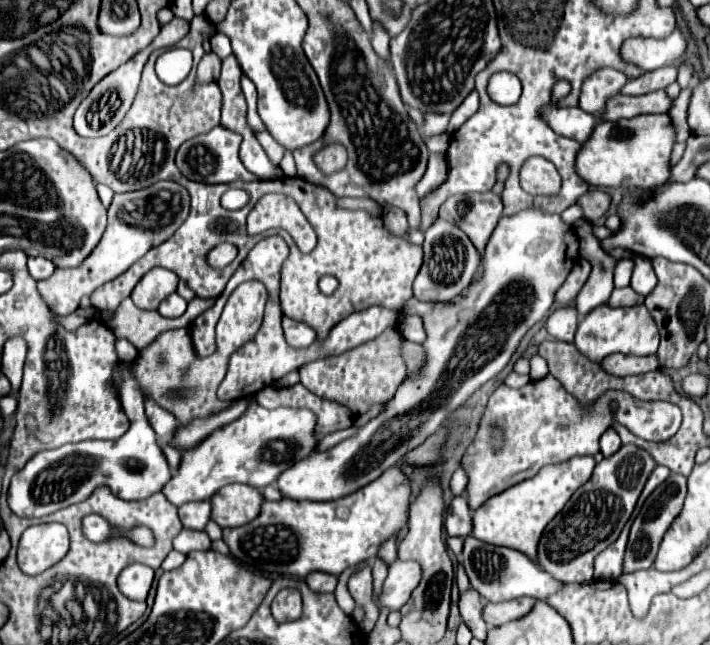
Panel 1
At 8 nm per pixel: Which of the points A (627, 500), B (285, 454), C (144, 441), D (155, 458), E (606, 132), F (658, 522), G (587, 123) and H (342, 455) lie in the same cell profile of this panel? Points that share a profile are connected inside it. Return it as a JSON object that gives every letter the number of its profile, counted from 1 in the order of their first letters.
{"A":1,"B":2,"C":3,"D":3,"E":4,"F":5,"G":6,"H":7}

